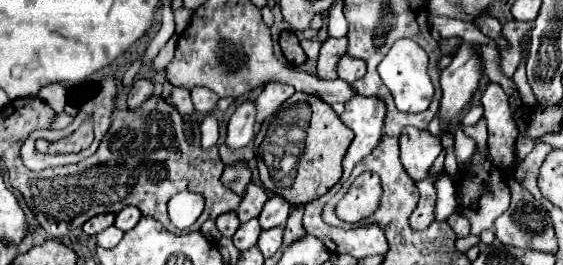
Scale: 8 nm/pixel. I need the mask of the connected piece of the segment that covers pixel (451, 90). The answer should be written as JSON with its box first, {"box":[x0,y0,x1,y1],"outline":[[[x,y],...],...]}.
{"box":[440,43,482,133],"outline":[[[462,43],[452,63],[440,77],[442,101],[440,101],[440,129],[454,133],[460,125],[460,115],[468,109],[472,95],[478,89],[482,71],[480,57],[474,51],[476,45]]]}

